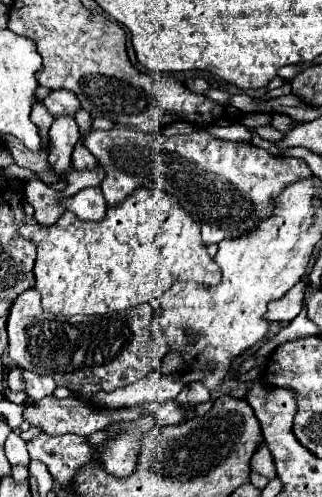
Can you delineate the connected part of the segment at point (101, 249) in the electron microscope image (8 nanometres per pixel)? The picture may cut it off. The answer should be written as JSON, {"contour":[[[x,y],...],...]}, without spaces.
{"contour":[[[150,188],[136,190],[130,198],[126,198],[126,202],[122,202],[116,208],[110,208],[110,214],[100,222],[82,222],[74,214],[64,212],[60,216],[60,220],[56,224],[48,226],[48,228],[42,228],[38,224],[34,224],[34,226],[24,224],[18,232],[20,232],[20,236],[32,240],[36,244],[36,248],[38,248],[38,256],[36,256],[36,264],[34,264],[34,278],[36,278],[34,288],[42,294],[42,308],[46,312],[52,312],[52,314],[76,316],[76,314],[108,314],[108,312],[128,310],[130,306],[140,306],[144,302],[152,302],[152,300],[160,298],[164,292],[168,292],[172,288],[174,282],[180,282],[180,280],[190,280],[190,282],[196,282],[196,284],[200,284],[204,288],[214,288],[214,286],[220,284],[220,268],[216,266],[216,262],[206,252],[206,246],[204,246],[204,242],[200,238],[200,224],[180,206],[180,202],[172,194],[166,194],[162,190],[150,190]]]}

